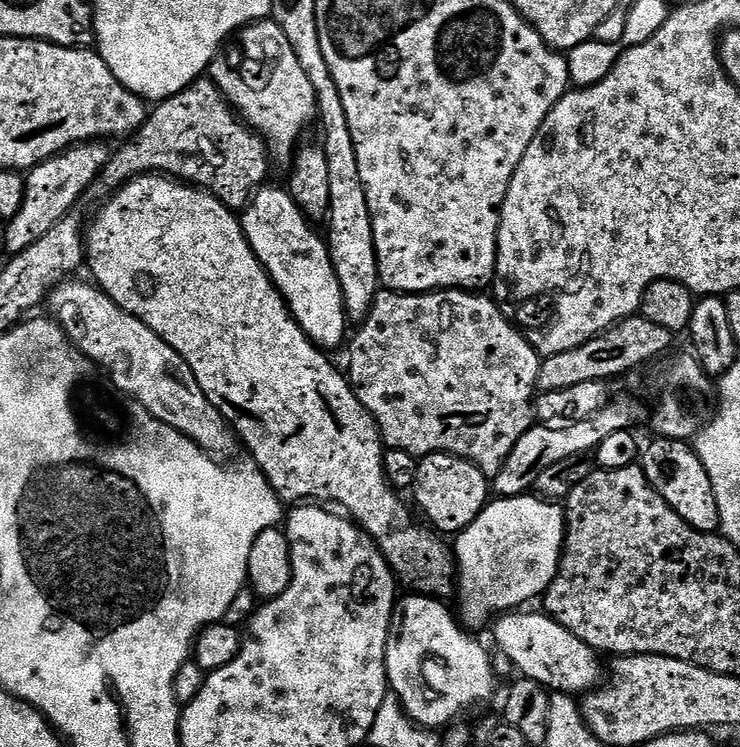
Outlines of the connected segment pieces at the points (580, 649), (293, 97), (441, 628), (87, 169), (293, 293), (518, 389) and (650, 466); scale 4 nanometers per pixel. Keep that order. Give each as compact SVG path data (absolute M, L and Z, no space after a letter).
M509 611L495 621L496 644L523 679L538 682L552 694L587 694L601 683L601 657L593 648L543 611L524 611Z
M272 19L245 24L238 39L240 57L231 64L224 54L217 54L212 60L210 79L219 86L236 115L264 139L269 157L273 161L291 161L301 143L300 135L318 120L314 86L310 86L310 78L306 78L290 41L282 34L282 26Z
M408 594L405 600L403 597L392 612L386 646L389 689L400 699L405 714L415 724L419 724L421 728L433 730L447 729L455 721L452 719L459 712L466 711L468 707L476 708L479 704L486 703L496 688L496 672L492 669L492 660L488 657L487 650L478 641L471 640L467 636L469 633L462 627L453 609L451 612L444 604L447 603L435 596Z
M104 142L78 144L50 160L43 160L27 173L22 210L18 210L18 214L14 214L14 218L7 221L5 227L8 229L4 232L4 248L8 254L26 250L38 238L42 238L42 234L48 233L63 216L69 215L75 209L72 207L79 202L80 195L92 183L97 183L106 166L110 155L110 148L106 145Z
M265 186L261 188L248 207L243 209L242 223L246 238L258 262L268 271L272 285L280 292L280 297L288 303L289 314L296 319L298 326L308 335L309 340L321 350L340 347L343 349L350 332L350 321L342 298L342 286L338 282L338 274L334 274L334 266L328 253L328 241L321 233L319 236L312 229L315 228L313 221L309 220L302 209L297 206L294 198L288 193L287 187Z
M450 288L419 294L377 291L372 308L368 311L368 317L357 327L360 328L357 332L355 329L351 333L350 347L347 349L349 352L346 375L358 402L362 402L362 406L366 406L366 410L374 418L385 449L406 450L411 456L417 458L429 456L431 452L448 452L452 456L460 456L464 460L469 460L470 463L479 466L485 476L495 478L498 470L502 470L510 450L514 450L518 438L522 438L522 434L526 434L529 428L533 427L534 397L537 395L540 383L542 358L534 350L534 346L530 346L527 338L516 329L515 324L508 321L502 314L495 299L491 295L483 296L484 294L480 290L465 290L463 288Z
M653 439L649 448L642 452L642 467L650 486L675 510L683 520L699 532L716 532L720 526L720 511L714 494L714 486L710 482L710 474L706 474L706 466L696 457L696 449L691 443L682 440Z

